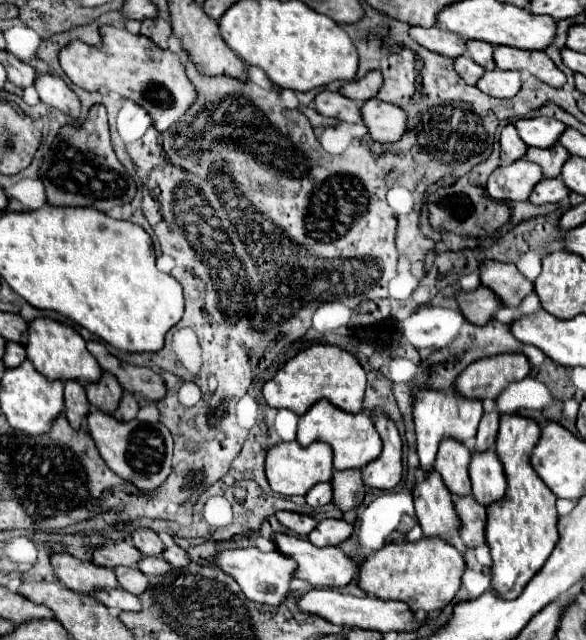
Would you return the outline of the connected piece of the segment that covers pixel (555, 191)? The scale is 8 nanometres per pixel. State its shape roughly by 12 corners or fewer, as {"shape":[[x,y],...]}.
{"shape":[[542,179],[530,203],[560,203],[570,189],[562,179]]}

